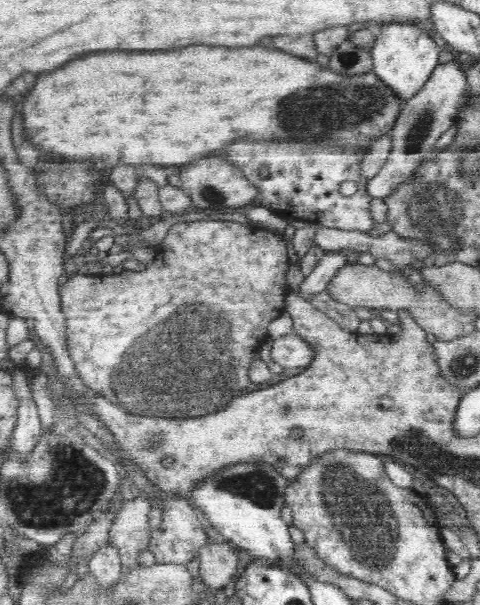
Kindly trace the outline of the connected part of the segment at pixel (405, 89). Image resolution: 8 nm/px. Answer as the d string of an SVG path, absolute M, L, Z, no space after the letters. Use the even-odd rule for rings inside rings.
M407 23L404 26L384 28L374 41L375 44L371 51L371 61L373 62L371 71L401 102L405 103L408 98L418 94L418 90L422 90L434 68L439 66L440 50L438 50L438 46L429 34L417 26L410 26Z

